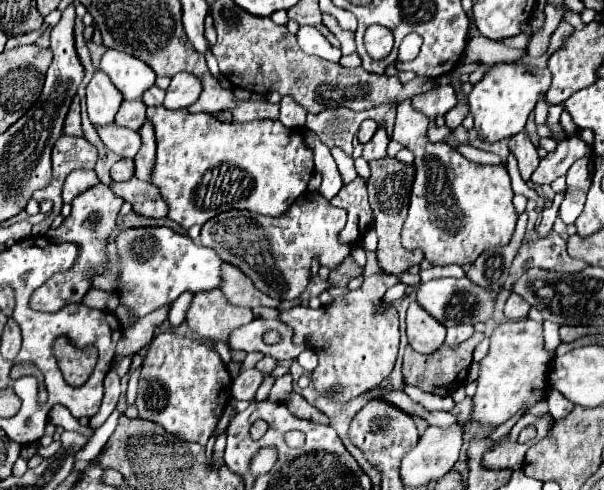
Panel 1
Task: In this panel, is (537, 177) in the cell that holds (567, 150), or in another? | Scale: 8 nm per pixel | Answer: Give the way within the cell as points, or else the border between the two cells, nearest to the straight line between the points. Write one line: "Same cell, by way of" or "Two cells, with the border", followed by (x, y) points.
Same cell, by way of (552, 162)

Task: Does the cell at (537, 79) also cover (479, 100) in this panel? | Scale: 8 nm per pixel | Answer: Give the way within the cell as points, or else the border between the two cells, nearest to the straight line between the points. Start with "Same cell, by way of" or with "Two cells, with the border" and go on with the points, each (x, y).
Same cell, by way of (494, 102)

